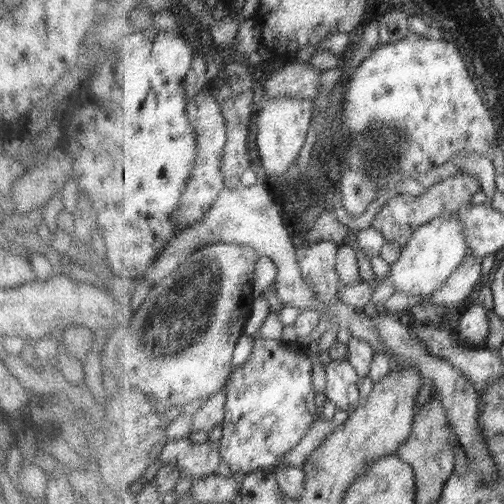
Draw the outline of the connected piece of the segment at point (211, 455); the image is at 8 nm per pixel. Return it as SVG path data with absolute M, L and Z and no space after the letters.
M175 439L166 442L158 466L178 464L179 474L191 476L194 480L201 476L217 474L221 464L220 444L201 444L191 439Z

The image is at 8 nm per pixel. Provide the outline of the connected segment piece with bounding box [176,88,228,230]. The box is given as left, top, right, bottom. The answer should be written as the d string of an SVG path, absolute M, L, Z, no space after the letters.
M203 89L193 100L189 101L188 116L197 131L200 151L197 152L195 167L176 213L177 225L181 227L181 230L190 228L207 215L217 198L220 198L227 179L222 173L221 162L224 160L224 148L228 141L228 126L225 115L221 111L221 105L217 103L217 97L211 89Z

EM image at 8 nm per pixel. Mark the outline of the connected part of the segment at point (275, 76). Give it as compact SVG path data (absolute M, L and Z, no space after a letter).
M311 62L277 67L265 82L265 98L273 99L279 95L315 98L320 90L321 71L317 70Z

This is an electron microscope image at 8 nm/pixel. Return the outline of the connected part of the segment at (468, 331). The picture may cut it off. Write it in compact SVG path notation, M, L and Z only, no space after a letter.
M481 302L469 307L463 314L458 315L453 325L461 341L473 347L485 347L491 326L489 326L489 309Z

